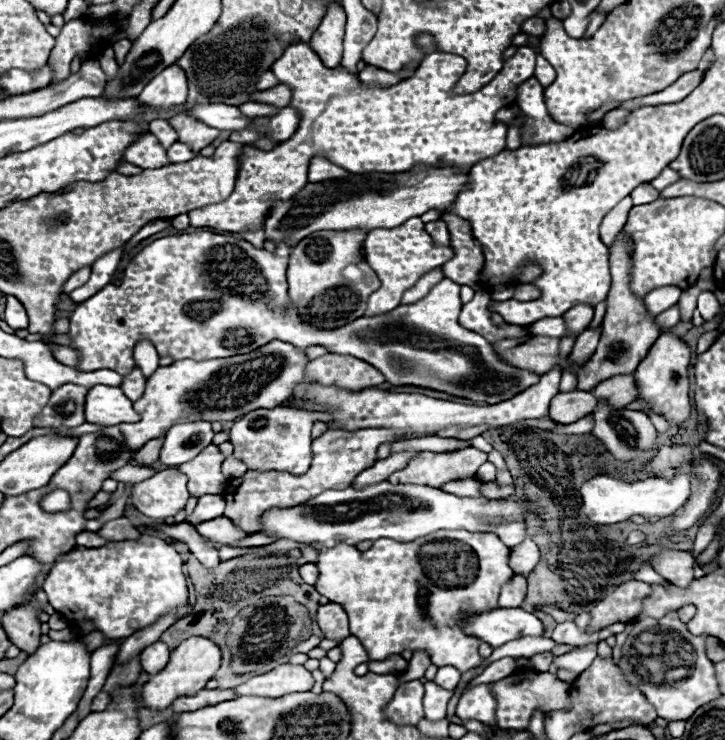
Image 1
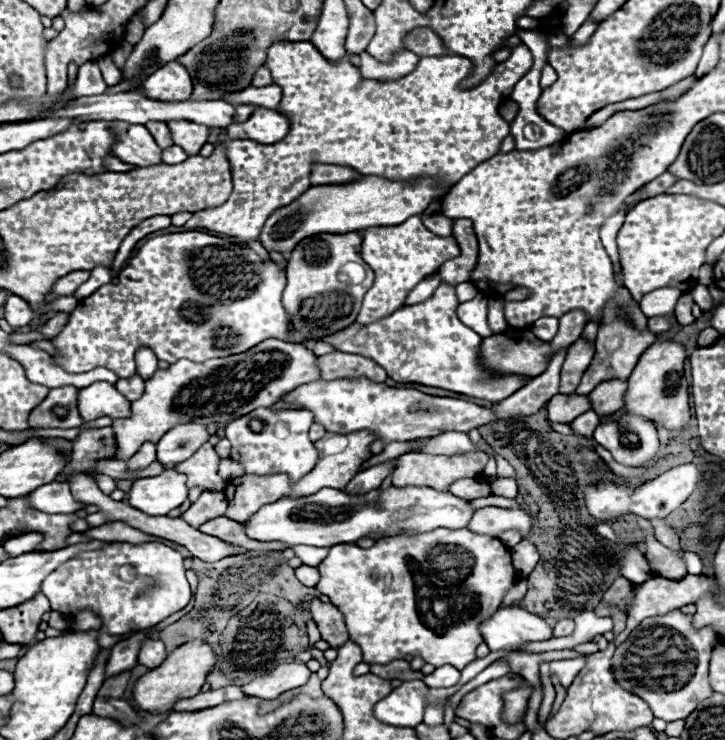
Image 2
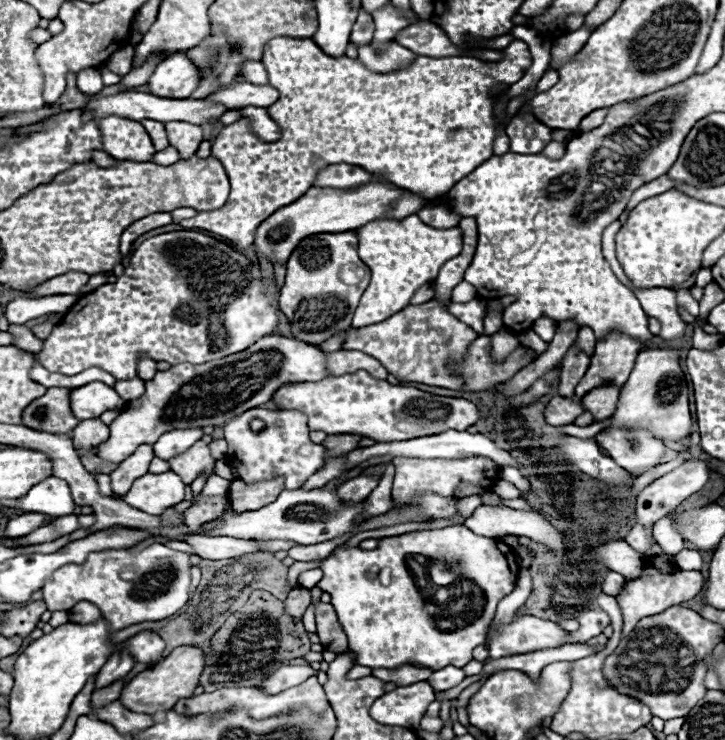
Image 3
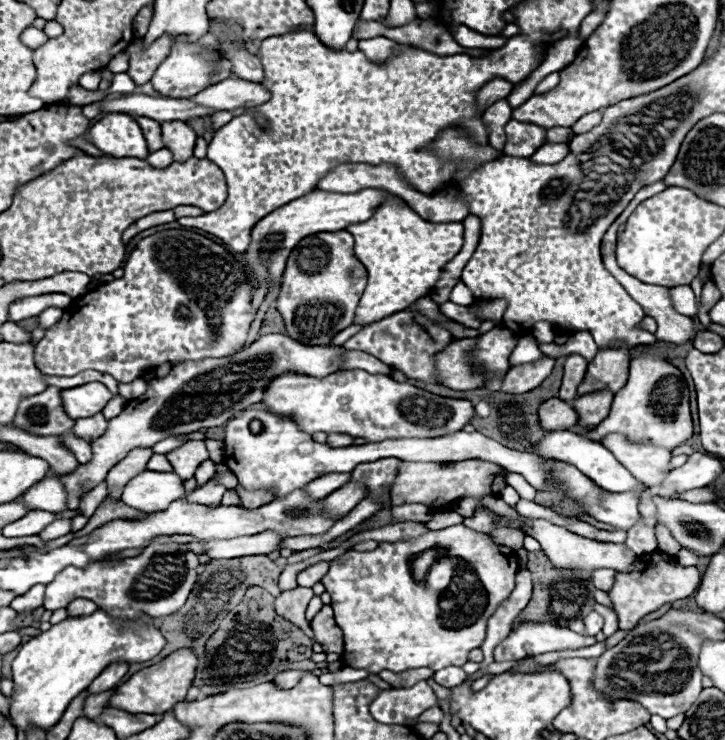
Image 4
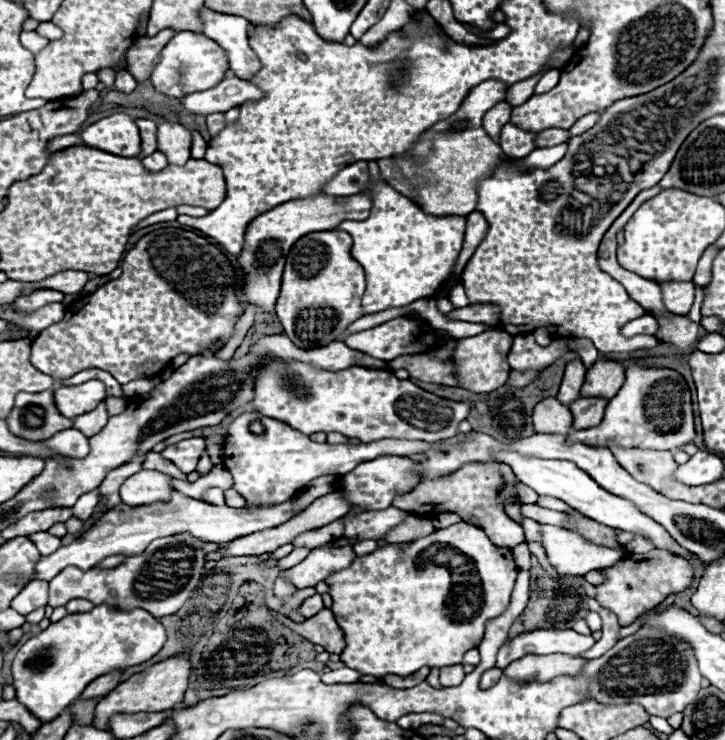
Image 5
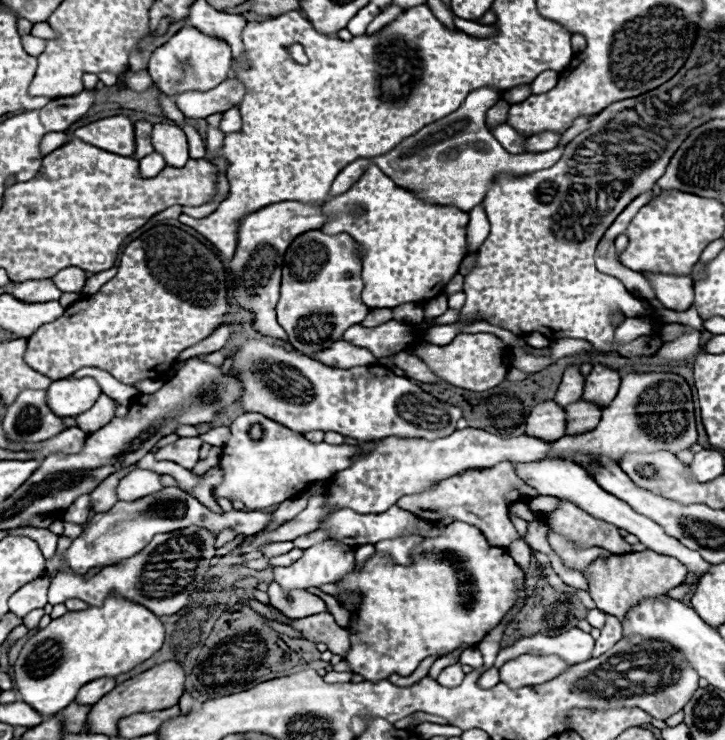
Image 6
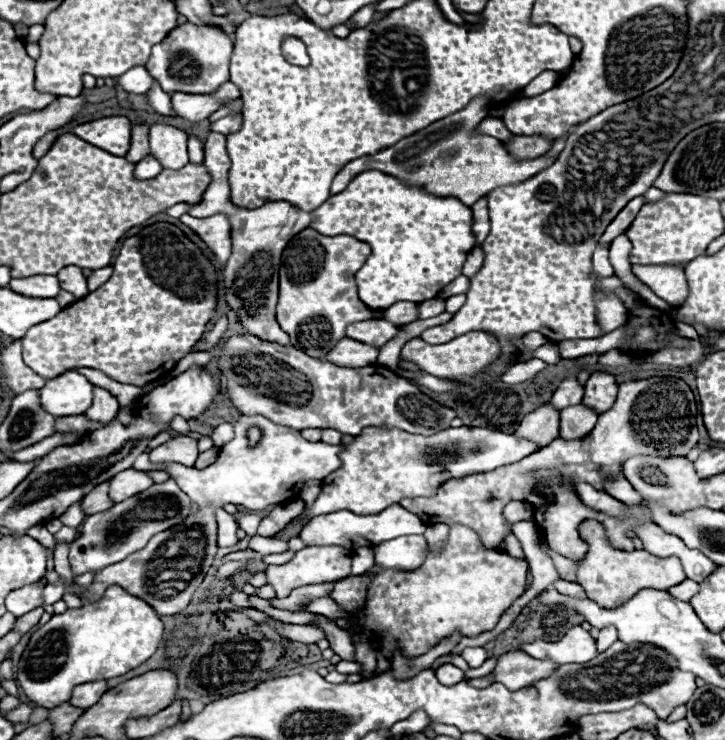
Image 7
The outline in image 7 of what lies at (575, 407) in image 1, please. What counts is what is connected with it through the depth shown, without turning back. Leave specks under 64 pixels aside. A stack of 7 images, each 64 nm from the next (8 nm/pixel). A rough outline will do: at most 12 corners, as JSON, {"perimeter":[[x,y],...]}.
{"perimeter":[[550,404],[528,414],[516,438],[544,448],[558,438],[558,416]]}

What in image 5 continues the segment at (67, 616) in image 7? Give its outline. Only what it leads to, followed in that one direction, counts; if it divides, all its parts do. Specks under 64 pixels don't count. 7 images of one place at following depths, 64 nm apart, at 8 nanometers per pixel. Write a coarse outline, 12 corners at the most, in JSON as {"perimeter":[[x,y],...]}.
{"perimeter":[[102,604],[30,638],[16,700],[50,722],[92,680],[150,660],[164,626]]}

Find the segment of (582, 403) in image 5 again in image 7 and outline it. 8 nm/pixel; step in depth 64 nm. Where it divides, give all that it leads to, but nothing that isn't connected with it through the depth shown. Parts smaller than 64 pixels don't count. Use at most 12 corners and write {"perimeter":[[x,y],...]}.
{"perimeter":[[578,404],[560,412],[562,440],[580,440],[596,426],[594,410]]}

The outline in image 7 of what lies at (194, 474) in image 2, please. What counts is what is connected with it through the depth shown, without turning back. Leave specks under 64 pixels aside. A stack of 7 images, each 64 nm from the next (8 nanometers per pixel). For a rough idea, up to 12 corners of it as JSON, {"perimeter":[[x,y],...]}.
{"perimeter":[[176,436],[148,452],[152,464],[194,466],[198,440]]}

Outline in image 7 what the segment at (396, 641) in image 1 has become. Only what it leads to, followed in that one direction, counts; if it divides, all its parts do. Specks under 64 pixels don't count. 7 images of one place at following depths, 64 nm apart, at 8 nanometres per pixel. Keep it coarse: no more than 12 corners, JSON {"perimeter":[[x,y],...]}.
{"perimeter":[[452,526],[414,572],[374,566],[362,676],[456,628],[478,636],[524,592],[528,562]]}

